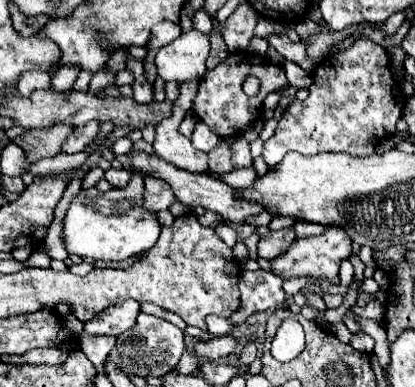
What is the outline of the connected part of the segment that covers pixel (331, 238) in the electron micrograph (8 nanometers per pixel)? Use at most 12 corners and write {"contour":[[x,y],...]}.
{"contour":[[343,228],[295,240],[271,260],[283,278],[313,276],[337,284],[353,254]]}

